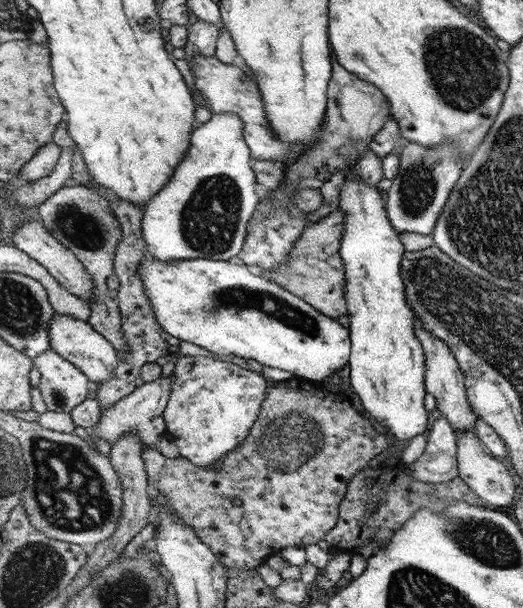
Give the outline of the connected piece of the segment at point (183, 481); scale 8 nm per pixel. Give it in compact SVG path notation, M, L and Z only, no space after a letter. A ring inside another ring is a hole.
M294 377L291 380L277 381L272 387L268 388L268 397L263 401L260 408L259 417L256 423L251 427L250 435L247 439L235 449L230 455L226 455L222 459L222 463L218 463L216 468L203 468L196 466L187 457L168 458L165 457L156 446L148 446L142 452L142 459L145 465L147 481L152 492L165 495L168 498L169 504L175 509L177 514L189 525L195 529L199 534L202 542L211 546L214 554L223 565L229 570L243 569L244 571L251 571L254 573L257 569L265 563L265 560L272 554L278 554L281 549L290 545L306 545L317 544L318 541L324 539L324 536L331 531L332 528L339 521L339 505L344 499L346 493L346 481L352 479L354 475L362 471L366 467L366 463L374 457L381 458L388 451L389 443L386 435L376 433L370 425L368 419L364 419L350 403L342 391L328 392L324 382L312 381L306 378ZM234 499L240 499L240 505L234 505Z

